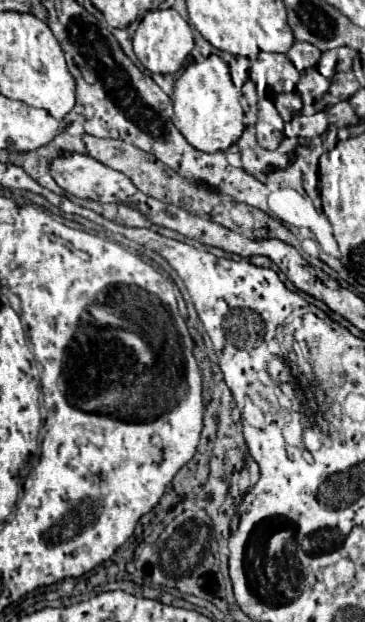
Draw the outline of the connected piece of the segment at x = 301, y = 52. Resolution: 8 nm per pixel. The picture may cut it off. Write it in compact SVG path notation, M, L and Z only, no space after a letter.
M294 42L292 48L286 52L286 56L292 60L292 64L302 72L306 68L312 68L320 60L320 50L312 46L310 42Z

